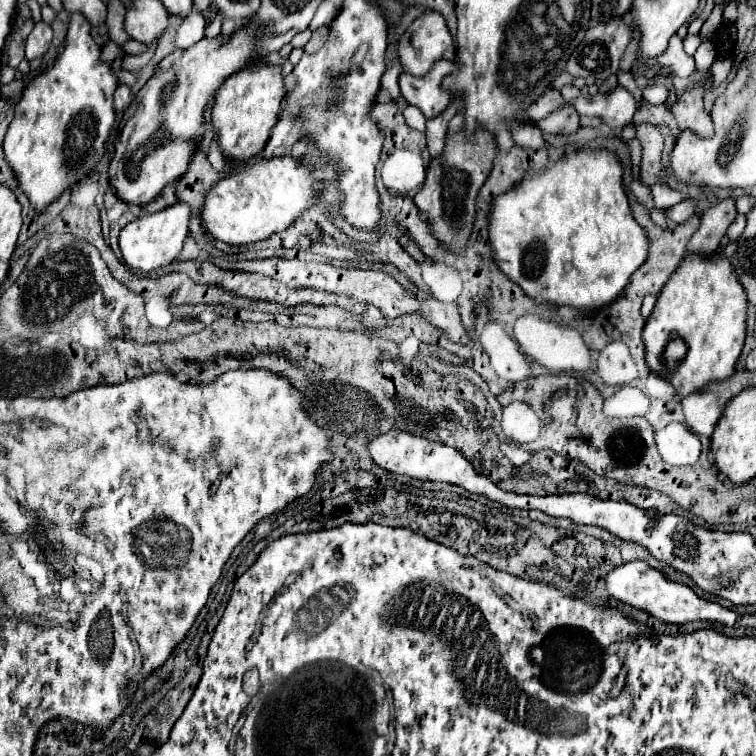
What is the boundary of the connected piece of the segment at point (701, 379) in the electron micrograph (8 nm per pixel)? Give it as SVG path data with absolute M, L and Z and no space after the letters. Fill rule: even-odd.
M724 253L686 255L662 287L654 311L646 319L644 345L650 371L672 383L678 391L678 397L686 397L710 381L722 381L730 377L744 347L746 307L748 301L744 287ZM674 333L684 339L688 353L676 369L668 371L662 357Z

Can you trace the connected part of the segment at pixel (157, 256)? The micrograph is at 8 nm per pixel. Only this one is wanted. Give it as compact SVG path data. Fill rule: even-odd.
M176 203L160 213L142 215L136 221L128 223L120 231L120 251L122 251L124 263L142 273L150 273L158 267L164 267L172 261L176 261L176 257L182 251L182 243L190 233L190 213L192 213L192 209L188 205Z

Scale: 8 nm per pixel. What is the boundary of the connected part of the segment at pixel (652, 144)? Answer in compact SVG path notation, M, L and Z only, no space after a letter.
M638 125L636 139L642 143L642 161L640 161L640 179L644 185L652 187L662 177L662 149L664 137L654 125Z

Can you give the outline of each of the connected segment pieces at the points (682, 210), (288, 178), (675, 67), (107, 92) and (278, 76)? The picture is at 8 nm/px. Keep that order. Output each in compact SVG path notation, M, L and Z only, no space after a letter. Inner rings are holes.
M686 199L686 201L670 207L670 209L666 211L666 217L672 219L672 221L676 221L676 223L684 223L684 221L688 221L694 213L696 213L696 201Z
M260 159L226 177L212 189L212 193L208 193L202 211L204 227L214 239L228 245L248 245L264 241L274 233L286 231L304 215L304 211L314 205L314 201L320 197L320 189L314 187L314 183L318 183L314 169L304 165L300 159Z
M674 35L666 47L664 53L660 53L656 57L656 63L660 67L670 67L674 75L678 77L692 77L692 73L696 71L694 67L694 59L688 57L682 49L682 39L678 35Z
M70 21L64 51L54 61L52 69L40 73L22 93L14 109L14 119L4 137L4 157L16 173L20 189L28 195L30 203L42 211L62 191L84 179L104 157L104 143L114 125L112 95L118 87L118 79L112 73L110 63L102 61L102 47L94 41L88 21Z
M256 63L252 69L234 73L224 81L214 97L212 123L218 131L220 149L228 159L248 159L260 153L280 117L280 103L286 95L282 69L270 63Z

